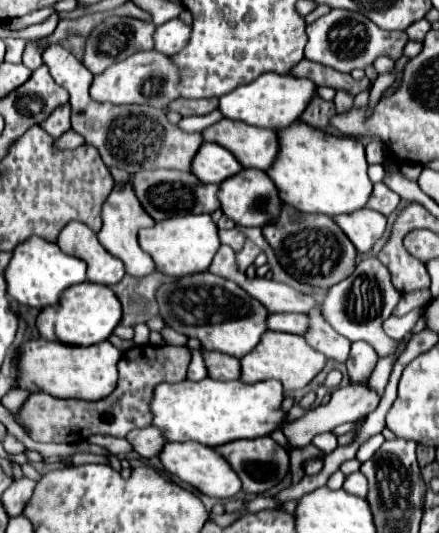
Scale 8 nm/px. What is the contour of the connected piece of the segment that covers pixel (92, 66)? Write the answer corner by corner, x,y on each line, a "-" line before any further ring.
109,17
101,25
97,25
91,37
87,39
83,65
93,75
99,75
113,63
123,61
127,55
133,55
137,51
149,51
153,49
153,41
151,41
153,31
155,31
155,25
149,21
139,21
139,19
129,19
129,17

